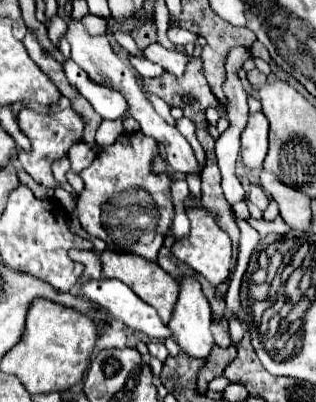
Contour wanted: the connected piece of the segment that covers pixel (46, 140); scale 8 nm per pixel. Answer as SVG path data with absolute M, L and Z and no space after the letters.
M23 108L23 110L19 112L19 128L21 128L21 132L31 140L31 146L33 146L31 152L19 152L19 154L17 154L17 160L21 162L23 170L25 170L35 182L39 182L39 184L43 184L43 186L47 186L47 188L62 187L77 200L78 195L69 183L61 185L53 178L53 174L51 174L51 164L53 164L57 158L67 156L67 150L69 150L73 144L81 142L81 136L83 136L83 120L81 120L81 116L79 116L75 110L71 110L71 108L59 110L59 112L55 112L55 114L45 114L45 116L41 116L41 114L37 114L37 112L29 110L29 108Z

